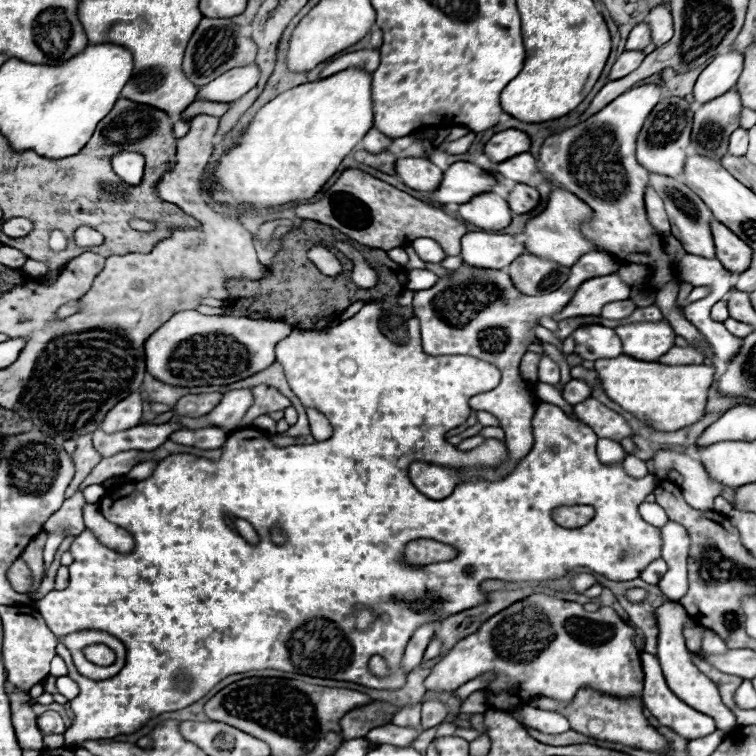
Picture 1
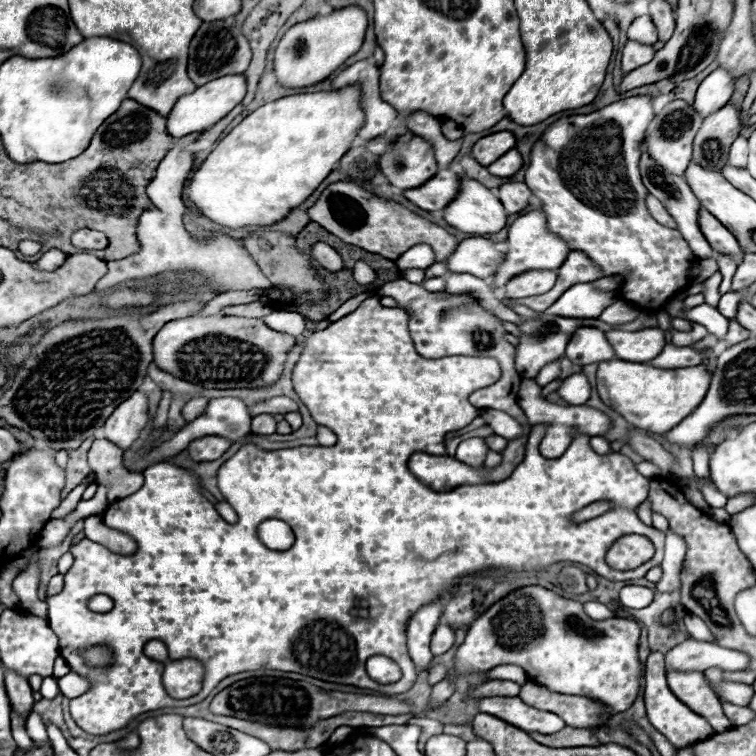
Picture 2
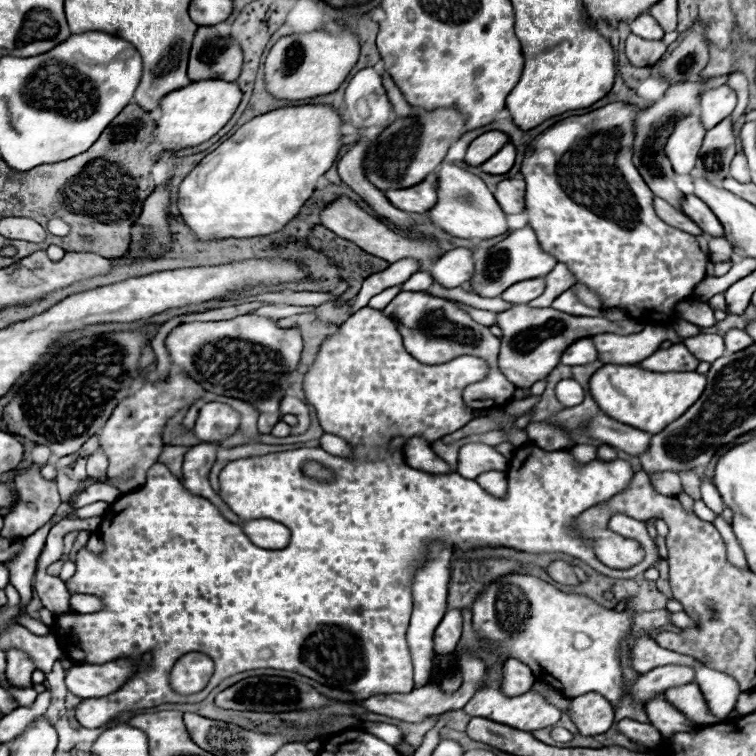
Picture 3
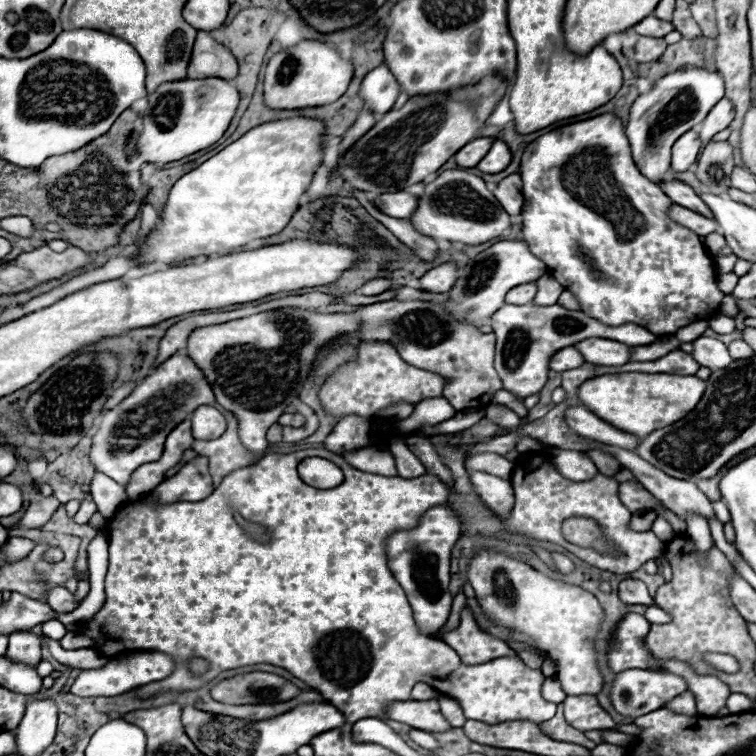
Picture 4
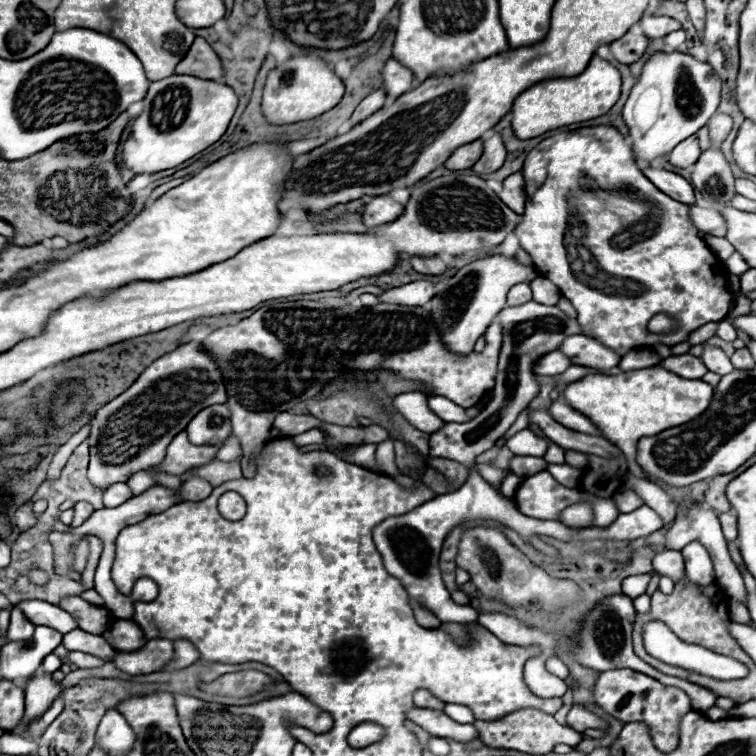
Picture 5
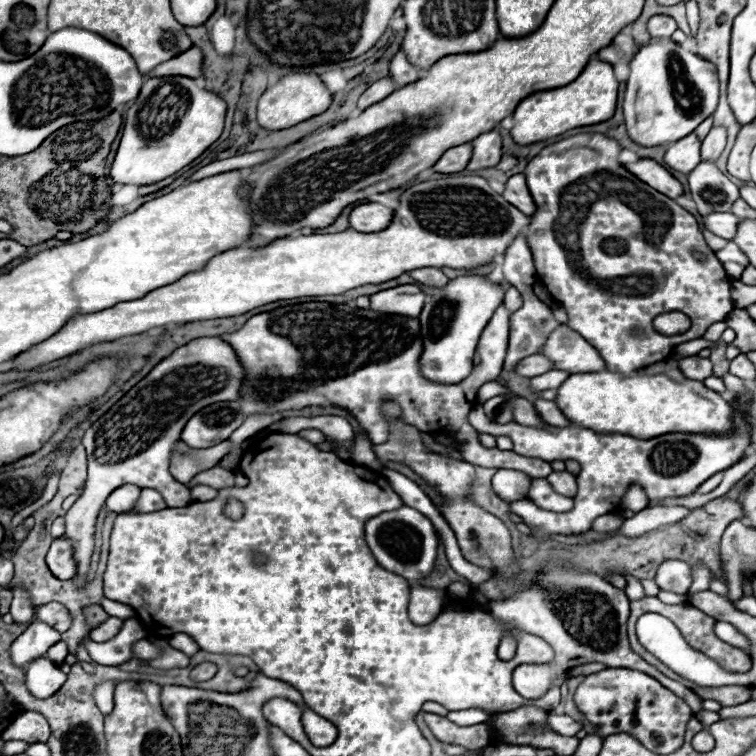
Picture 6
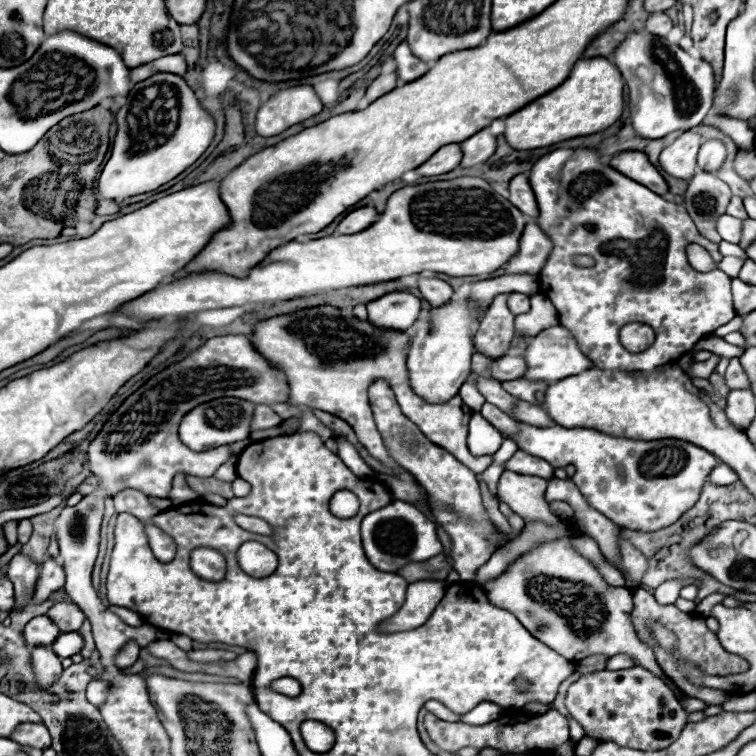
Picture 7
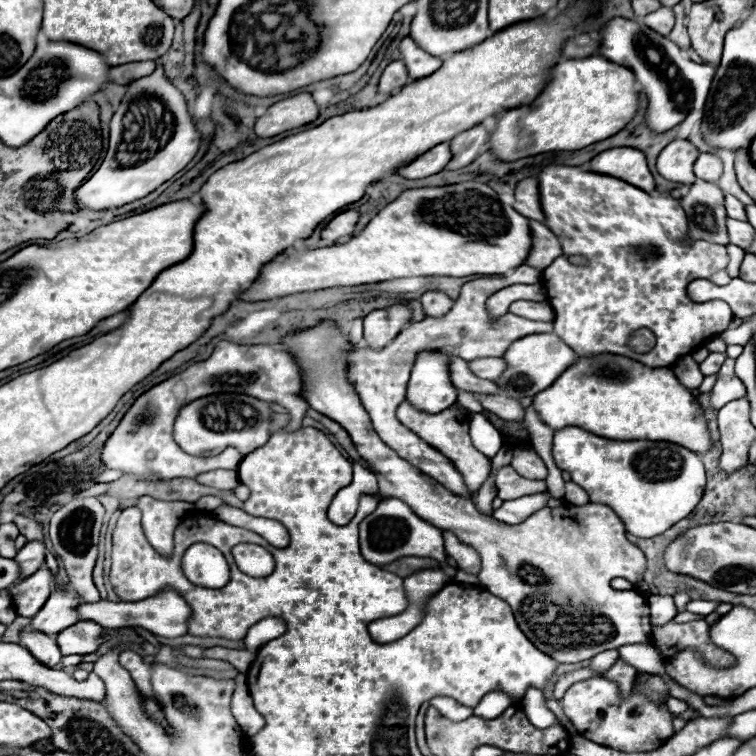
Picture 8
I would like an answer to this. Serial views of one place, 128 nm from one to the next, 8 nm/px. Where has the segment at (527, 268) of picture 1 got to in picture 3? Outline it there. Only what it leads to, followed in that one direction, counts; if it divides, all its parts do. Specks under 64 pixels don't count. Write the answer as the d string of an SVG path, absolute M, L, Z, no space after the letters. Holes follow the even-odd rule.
M532 278L532 280L522 280L518 284L512 284L510 288L506 288L506 292L502 292L502 300L512 302L512 304L528 304L530 300L534 300L536 296L540 296L546 288L546 280L544 278Z

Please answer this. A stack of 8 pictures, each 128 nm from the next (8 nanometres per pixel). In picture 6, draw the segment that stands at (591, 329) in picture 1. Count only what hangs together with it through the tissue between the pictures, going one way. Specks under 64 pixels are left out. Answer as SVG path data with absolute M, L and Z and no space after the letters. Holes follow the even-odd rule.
M534 354L534 356L526 356L524 360L520 360L520 364L516 366L516 374L518 376L540 376L554 370L554 364L550 364L550 360L546 360L546 356L542 354Z

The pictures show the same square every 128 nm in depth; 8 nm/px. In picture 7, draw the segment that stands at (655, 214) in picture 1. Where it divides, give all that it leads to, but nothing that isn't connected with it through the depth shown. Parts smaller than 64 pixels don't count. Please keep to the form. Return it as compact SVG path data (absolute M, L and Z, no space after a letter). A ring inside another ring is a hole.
M724 214L724 216L720 216L718 222L716 222L716 230L720 232L720 236L722 236L726 242L738 244L738 242L740 242L740 232L742 232L742 220Z

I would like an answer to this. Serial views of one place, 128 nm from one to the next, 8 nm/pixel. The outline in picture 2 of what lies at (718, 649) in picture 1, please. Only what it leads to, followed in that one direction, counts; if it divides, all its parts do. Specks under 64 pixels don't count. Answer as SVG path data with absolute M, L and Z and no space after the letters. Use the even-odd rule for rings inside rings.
M686 614L686 616L684 616L684 624L686 624L686 628L688 628L688 632L690 632L692 638L696 638L696 640L706 640L706 642L714 642L712 632L706 628L706 624L704 624L700 618L696 618L696 616L692 616L692 614Z

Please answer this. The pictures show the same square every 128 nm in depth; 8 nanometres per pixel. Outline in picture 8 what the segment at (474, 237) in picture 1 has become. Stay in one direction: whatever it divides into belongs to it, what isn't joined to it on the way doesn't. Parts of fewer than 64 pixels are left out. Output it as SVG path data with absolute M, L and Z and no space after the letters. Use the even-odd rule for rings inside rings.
M394 304L390 308L380 308L364 318L364 342L370 348L384 348L406 328L410 322L412 308L406 304Z

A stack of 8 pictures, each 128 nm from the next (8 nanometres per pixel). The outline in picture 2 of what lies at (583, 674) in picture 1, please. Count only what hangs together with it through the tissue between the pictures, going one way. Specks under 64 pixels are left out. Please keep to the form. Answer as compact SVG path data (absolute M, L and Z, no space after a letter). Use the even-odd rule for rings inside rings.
M526 586L508 594L492 608L488 608L478 620L472 622L472 628L468 630L464 642L456 650L454 672L456 676L476 674L486 672L498 664L516 664L524 668L530 682L546 686L550 692L598 698L600 702L608 704L614 712L624 712L634 704L640 688L642 670L638 658L638 638L640 626L632 620L592 620L586 616L580 602L566 600L542 586Z

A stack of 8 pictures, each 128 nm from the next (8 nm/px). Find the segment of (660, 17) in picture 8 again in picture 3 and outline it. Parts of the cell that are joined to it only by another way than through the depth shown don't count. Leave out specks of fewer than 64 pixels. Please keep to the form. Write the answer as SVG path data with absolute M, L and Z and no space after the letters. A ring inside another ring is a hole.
M640 14L638 18L634 18L630 22L630 28L632 28L632 34L636 36L646 36L646 40L662 40L664 36L664 30L658 26L658 22L650 16L650 14Z

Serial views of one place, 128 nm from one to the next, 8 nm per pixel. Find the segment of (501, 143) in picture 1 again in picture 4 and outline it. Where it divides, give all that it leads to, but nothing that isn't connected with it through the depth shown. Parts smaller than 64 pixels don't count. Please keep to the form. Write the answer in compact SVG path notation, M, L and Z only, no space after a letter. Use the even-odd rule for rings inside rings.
M490 136L472 140L470 144L466 144L464 148L460 148L460 150L456 152L456 156L454 156L456 162L458 162L462 168L474 168L474 166L486 156L486 152L492 148L494 140L496 140L496 138L490 138Z

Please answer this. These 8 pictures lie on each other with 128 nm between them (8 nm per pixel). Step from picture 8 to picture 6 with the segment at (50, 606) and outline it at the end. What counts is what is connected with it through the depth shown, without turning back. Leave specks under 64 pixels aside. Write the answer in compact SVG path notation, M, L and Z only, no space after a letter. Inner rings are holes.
M32 622L10 646L10 656L14 666L26 666L38 656L44 656L60 640L60 632L44 622Z

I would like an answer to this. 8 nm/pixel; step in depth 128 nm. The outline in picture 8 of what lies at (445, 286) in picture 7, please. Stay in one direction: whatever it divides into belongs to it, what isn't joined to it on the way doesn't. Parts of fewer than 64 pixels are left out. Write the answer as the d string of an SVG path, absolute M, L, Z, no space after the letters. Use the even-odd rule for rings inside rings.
M428 290L428 292L424 292L420 296L420 302L424 306L426 316L444 316L452 308L452 304L454 304L454 300L448 298L440 290Z

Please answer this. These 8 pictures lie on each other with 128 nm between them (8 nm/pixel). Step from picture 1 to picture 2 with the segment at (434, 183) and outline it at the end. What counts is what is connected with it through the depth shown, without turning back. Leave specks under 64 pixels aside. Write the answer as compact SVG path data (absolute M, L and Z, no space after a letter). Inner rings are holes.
M408 132L380 156L380 172L390 184L410 190L426 184L438 172L432 146L424 138Z

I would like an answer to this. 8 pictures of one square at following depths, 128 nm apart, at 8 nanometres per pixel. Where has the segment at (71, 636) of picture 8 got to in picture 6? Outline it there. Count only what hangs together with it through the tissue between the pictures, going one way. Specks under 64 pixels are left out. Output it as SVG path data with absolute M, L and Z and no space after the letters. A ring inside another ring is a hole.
M64 642L54 644L54 646L48 650L48 654L46 654L46 658L48 658L48 660L54 660L54 664L58 664L58 666L64 664L64 658L66 658L66 656L68 656L68 648L66 648Z

